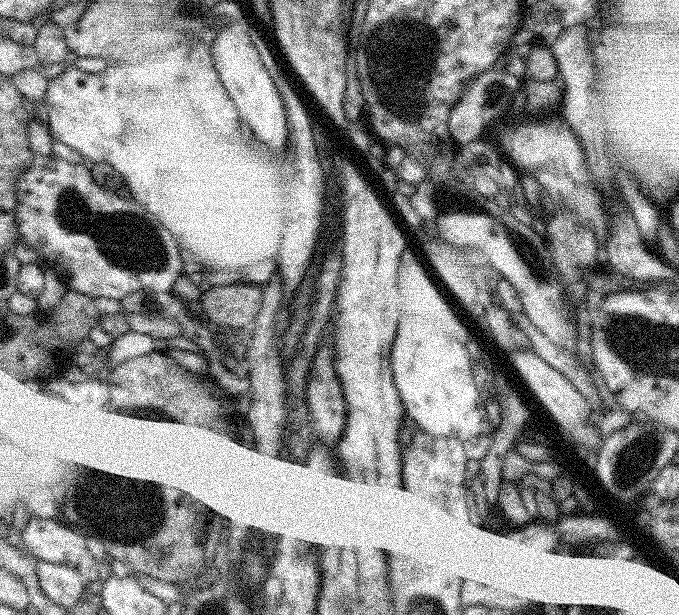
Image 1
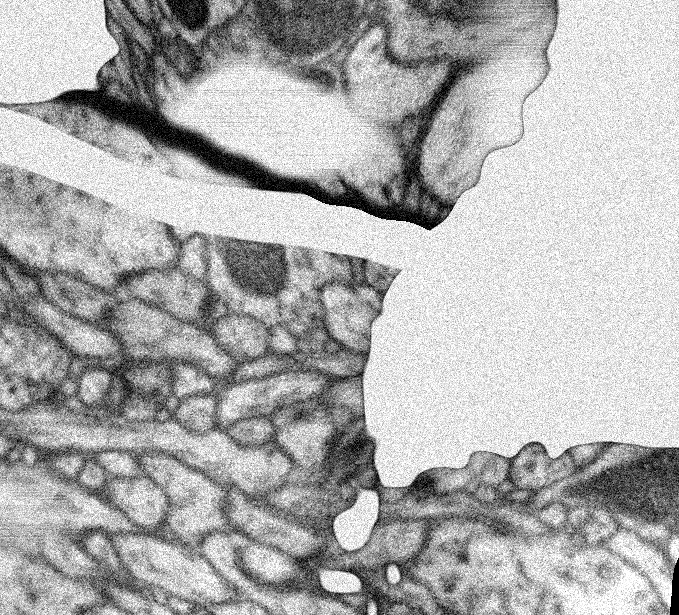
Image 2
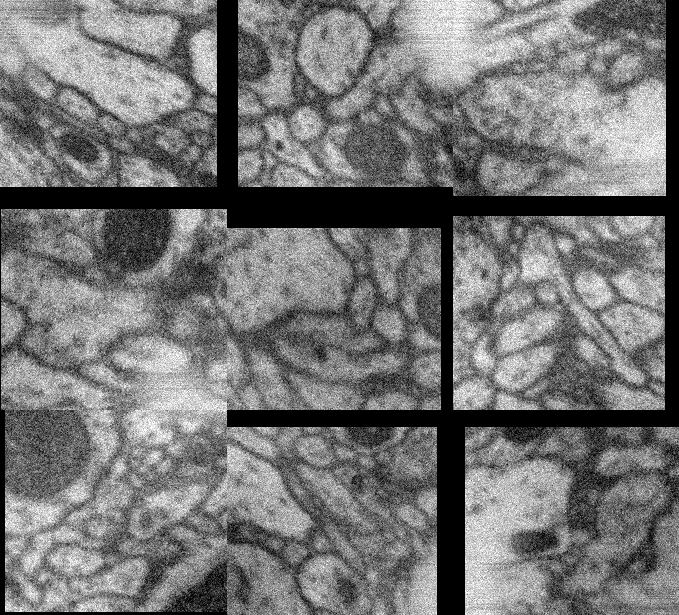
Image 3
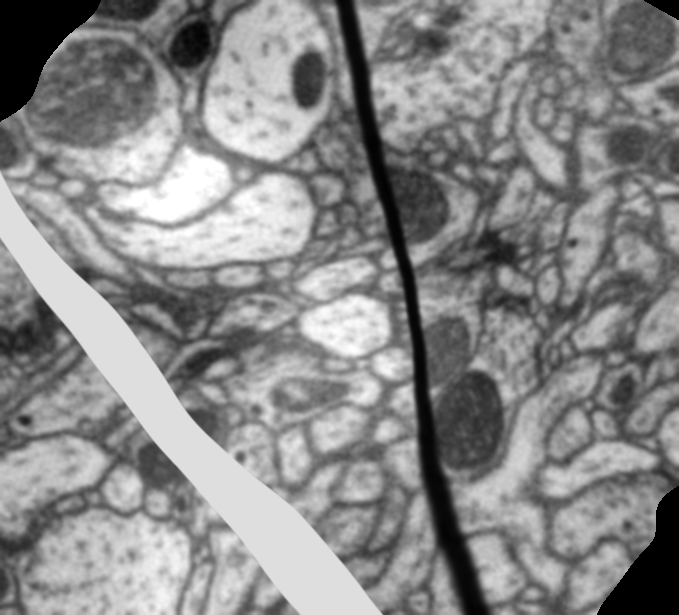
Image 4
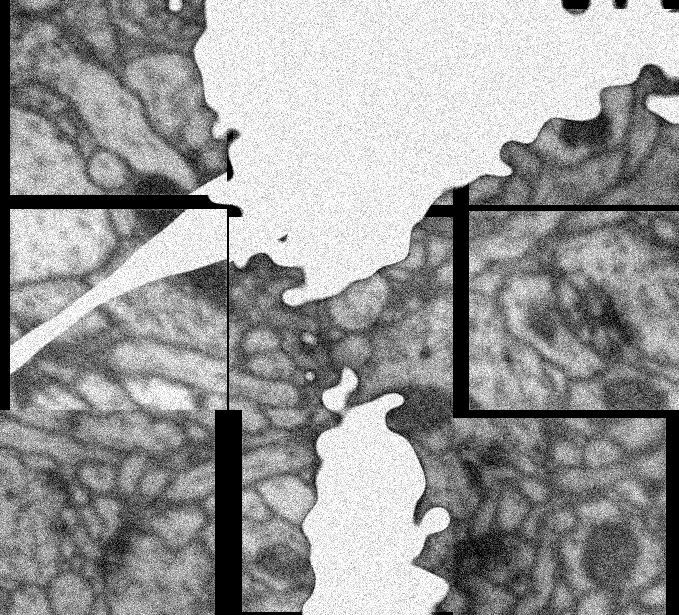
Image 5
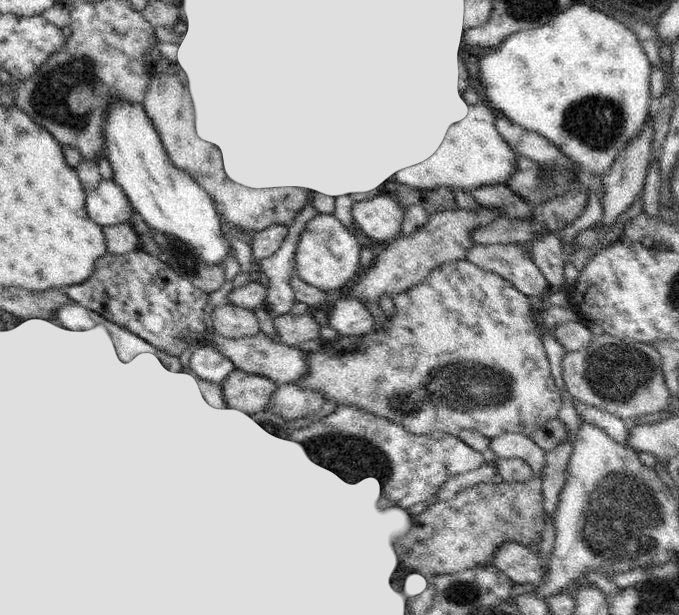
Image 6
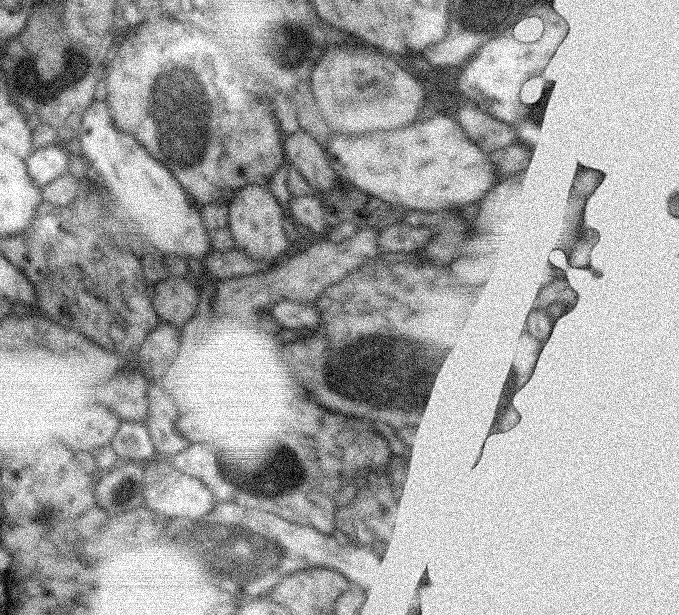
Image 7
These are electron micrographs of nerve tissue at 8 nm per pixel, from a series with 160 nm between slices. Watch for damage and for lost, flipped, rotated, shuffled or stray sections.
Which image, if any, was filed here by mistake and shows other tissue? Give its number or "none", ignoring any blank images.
1

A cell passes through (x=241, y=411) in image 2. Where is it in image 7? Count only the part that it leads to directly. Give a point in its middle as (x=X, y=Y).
(x=294, y=316)

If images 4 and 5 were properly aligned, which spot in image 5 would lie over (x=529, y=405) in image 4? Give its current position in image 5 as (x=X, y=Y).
(x=436, y=543)

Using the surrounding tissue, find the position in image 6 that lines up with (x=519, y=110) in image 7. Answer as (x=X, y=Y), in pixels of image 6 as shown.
(x=559, y=112)

